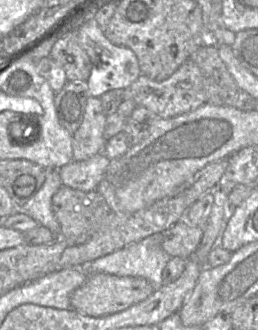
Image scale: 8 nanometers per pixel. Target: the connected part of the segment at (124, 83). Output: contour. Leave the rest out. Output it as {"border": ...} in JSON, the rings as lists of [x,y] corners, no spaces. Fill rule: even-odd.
{"border":[[[94,18],[79,28],[78,42],[89,56],[92,64],[91,74],[87,80],[89,96],[100,98],[110,90],[120,93],[141,75],[135,53],[127,47],[112,44],[105,37],[103,29],[96,24]]]}

